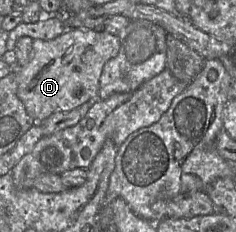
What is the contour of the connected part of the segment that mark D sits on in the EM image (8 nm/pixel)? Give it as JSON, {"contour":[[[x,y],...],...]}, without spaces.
{"contour":[[[68,29],[52,40],[33,39],[30,60],[16,67],[17,96],[27,114],[41,123],[56,112],[70,111],[98,99],[104,65],[120,51],[116,35],[94,29]]]}

